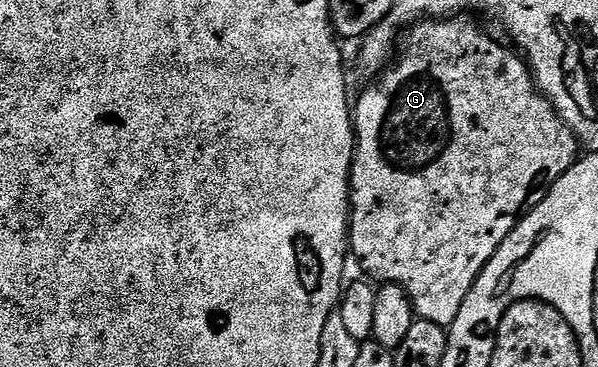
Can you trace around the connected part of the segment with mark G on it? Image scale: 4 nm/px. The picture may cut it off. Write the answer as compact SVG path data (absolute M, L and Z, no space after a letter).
M449 16L439 20L421 20L403 35L398 57L379 75L373 86L368 86L354 102L356 127L356 155L352 158L352 193L350 195L350 254L360 261L369 279L380 284L401 286L410 296L417 319L425 318L434 324L450 328L462 308L462 300L474 288L482 268L492 259L494 252L510 236L510 232L526 211L533 210L548 194L559 178L578 161L578 139L572 129L560 118L551 102L540 93L532 77L532 68L511 45L503 46L468 16Z

